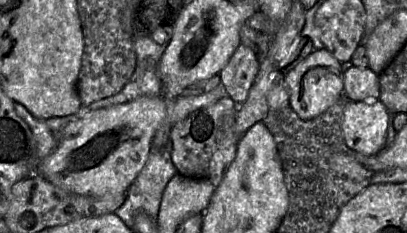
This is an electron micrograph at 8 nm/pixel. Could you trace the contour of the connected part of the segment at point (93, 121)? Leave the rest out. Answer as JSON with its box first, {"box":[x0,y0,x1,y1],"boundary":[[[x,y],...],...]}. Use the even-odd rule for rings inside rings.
{"box":[37,83,226,195],"boundary":[[[221,83],[198,96],[175,99],[166,99],[163,95],[140,96],[130,102],[89,111],[65,126],[55,150],[39,161],[37,174],[63,190],[80,195],[124,194],[143,169],[154,136],[161,127],[173,126],[195,110],[215,104],[226,96]]]}

